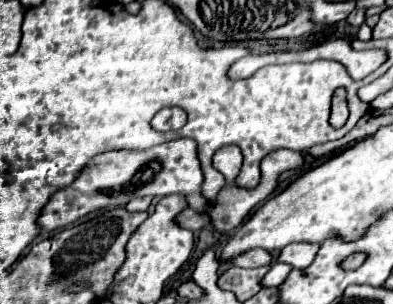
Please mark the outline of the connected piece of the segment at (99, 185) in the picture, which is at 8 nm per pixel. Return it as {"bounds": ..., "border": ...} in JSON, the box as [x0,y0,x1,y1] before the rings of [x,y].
{"bounds":[38,140,206,230],"border":[[[174,140],[168,144],[154,146],[146,152],[132,152],[132,150],[116,150],[104,154],[102,158],[94,158],[94,166],[88,166],[82,176],[58,190],[48,206],[42,210],[38,224],[42,230],[58,230],[74,224],[78,218],[102,208],[118,208],[126,206],[134,198],[144,196],[166,196],[166,194],[186,194],[192,210],[206,210],[206,200],[200,196],[202,184],[202,170],[196,154],[194,140]]]}

